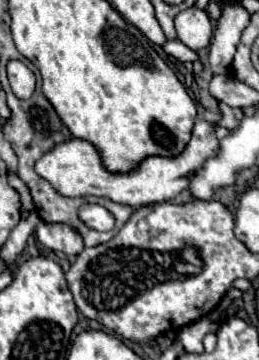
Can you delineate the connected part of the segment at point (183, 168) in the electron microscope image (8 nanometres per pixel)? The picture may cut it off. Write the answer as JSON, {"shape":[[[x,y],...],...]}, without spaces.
{"shape":[[[196,121],[192,139],[184,153],[178,157],[166,159],[166,157],[148,157],[140,163],[140,167],[132,173],[126,175],[116,175],[108,173],[102,163],[100,155],[94,149],[92,143],[82,141],[82,139],[70,139],[64,143],[58,143],[50,151],[46,151],[34,165],[36,173],[46,179],[54,191],[58,191],[64,197],[106,197],[118,205],[128,205],[128,207],[144,207],[144,205],[154,205],[154,203],[164,203],[174,199],[178,193],[188,189],[190,175],[198,171],[208,157],[214,157],[218,151],[218,139],[212,131],[212,125],[206,121]]]}

